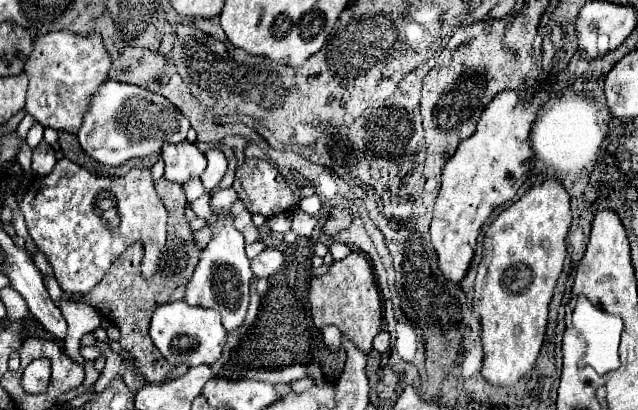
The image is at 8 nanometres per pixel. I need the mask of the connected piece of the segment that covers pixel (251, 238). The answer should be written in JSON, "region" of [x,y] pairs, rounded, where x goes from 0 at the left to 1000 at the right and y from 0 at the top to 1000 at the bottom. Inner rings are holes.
{"region":[[[376,483],[364,498],[361,522],[364,522],[364,537],[367,537],[370,561],[376,561],[376,566],[382,571],[386,595],[395,595],[395,590],[408,585],[408,580],[404,580],[404,561],[401,561],[401,551],[395,546],[395,527],[392,527],[392,517],[386,512],[386,502],[382,502],[382,493],[379,493]]]}

